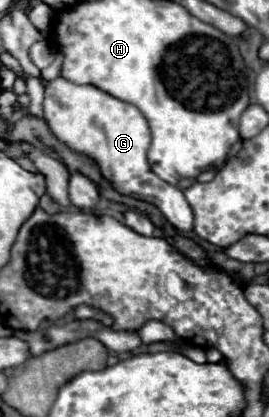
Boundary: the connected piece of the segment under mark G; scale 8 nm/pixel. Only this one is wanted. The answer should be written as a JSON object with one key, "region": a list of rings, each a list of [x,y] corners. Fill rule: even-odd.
{"region":[[[65,77],[47,83],[44,99],[44,120],[57,139],[67,143],[73,151],[93,157],[103,177],[119,193],[157,205],[175,229],[183,233],[193,231],[193,211],[181,189],[159,179],[147,163],[151,133],[147,119],[135,105],[119,101],[95,85],[77,85]]]}

